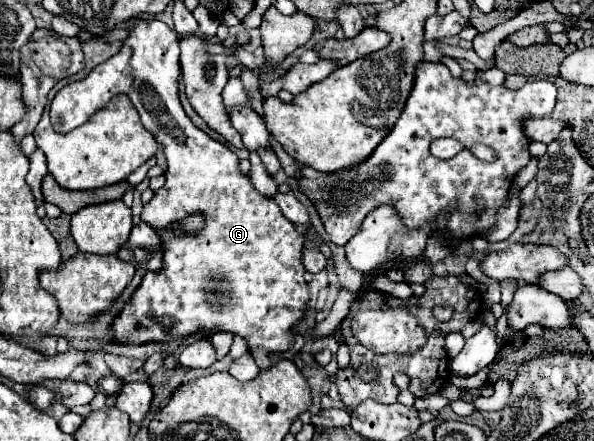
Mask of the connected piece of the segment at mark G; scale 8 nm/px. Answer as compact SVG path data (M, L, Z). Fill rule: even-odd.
M134 19L134 25L128 29L128 37L124 39L122 49L114 57L98 65L88 77L74 81L56 93L50 107L52 127L58 133L68 133L88 123L90 117L106 107L115 95L126 93L138 109L144 127L156 137L160 145L164 145L164 153L168 159L166 185L158 189L156 195L144 205L142 221L150 223L156 229L166 229L174 221L184 219L188 213L194 211L202 211L206 217L206 225L196 237L174 237L162 231L164 267L162 271L148 271L144 275L130 303L114 321L112 339L126 345L138 345L146 341L168 341L168 335L170 339L176 339L178 335L198 333L200 329L206 333L230 331L232 335L240 335L248 341L258 367L264 369L264 353L286 351L292 347L290 327L302 317L308 303L308 289L304 279L306 269L302 265L304 237L296 233L294 225L282 215L282 211L270 197L260 195L252 187L248 175L244 175L238 167L238 157L226 145L214 141L210 135L194 127L194 123L188 119L178 99L178 57L178 33L174 29L158 19ZM136 321L144 323L138 333L132 331Z

